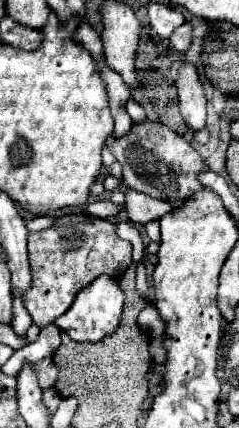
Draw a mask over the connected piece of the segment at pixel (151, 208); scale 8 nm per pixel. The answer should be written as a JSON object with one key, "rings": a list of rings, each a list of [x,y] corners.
{"rings":[[[128,189],[126,191],[126,211],[134,223],[146,225],[170,213],[170,205],[166,205],[166,201],[158,201],[154,197],[146,197],[144,193]]]}

